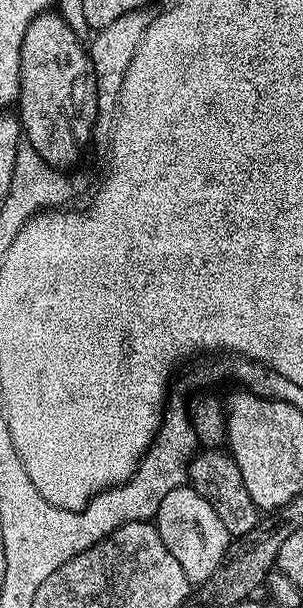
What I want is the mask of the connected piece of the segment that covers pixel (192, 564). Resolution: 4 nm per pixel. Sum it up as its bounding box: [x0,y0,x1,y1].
[154,484,230,583]

